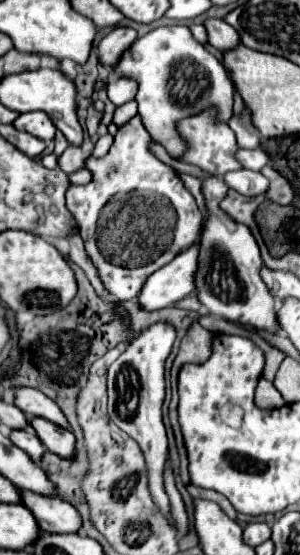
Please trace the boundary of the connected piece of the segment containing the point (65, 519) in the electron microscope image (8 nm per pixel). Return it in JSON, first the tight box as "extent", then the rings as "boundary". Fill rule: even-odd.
{"extent":[22,490,80,534],"boundary":[[[22,490],[22,502],[36,518],[40,530],[62,534],[62,532],[80,532],[80,514],[72,504],[68,504],[62,498],[56,496],[44,496],[44,494],[30,494]]]}

